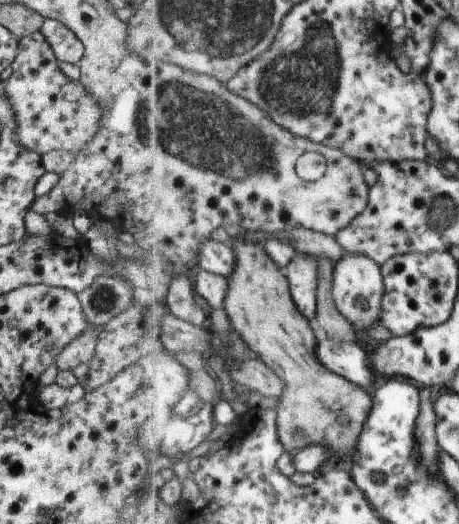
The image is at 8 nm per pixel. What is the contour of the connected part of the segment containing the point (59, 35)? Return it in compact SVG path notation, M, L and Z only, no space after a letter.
M44 18L39 31L49 43L56 60L73 64L77 64L78 60L81 60L83 44L64 24Z

